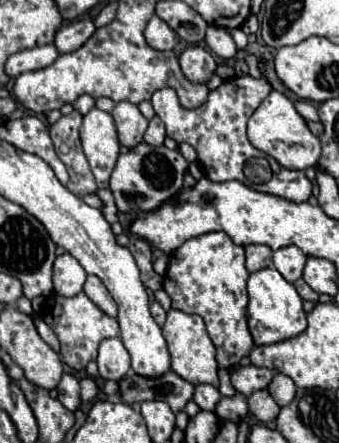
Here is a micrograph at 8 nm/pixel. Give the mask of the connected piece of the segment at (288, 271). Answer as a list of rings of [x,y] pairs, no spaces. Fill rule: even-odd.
[[[285,246],[273,252],[273,264],[287,282],[295,282],[297,278],[301,278],[305,262],[307,256],[297,246]]]

